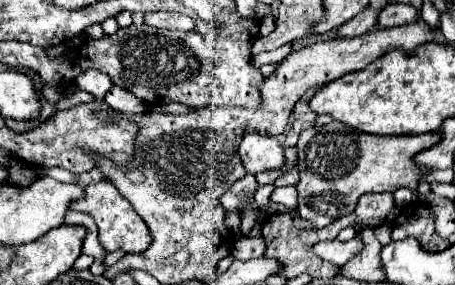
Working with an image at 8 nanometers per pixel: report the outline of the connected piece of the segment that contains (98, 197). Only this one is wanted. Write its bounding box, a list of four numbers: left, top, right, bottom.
[69,181,151,253]

